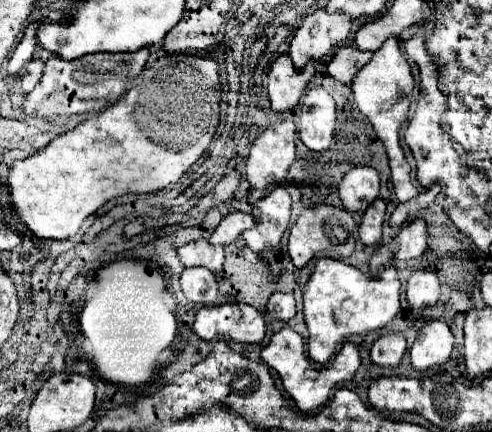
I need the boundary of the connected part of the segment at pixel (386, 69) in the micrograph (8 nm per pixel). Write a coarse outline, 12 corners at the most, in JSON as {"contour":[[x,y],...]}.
{"contour":[[395,37],[351,83],[401,203],[419,195],[399,129],[415,81]]}

